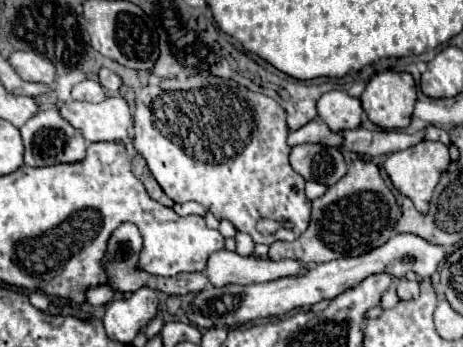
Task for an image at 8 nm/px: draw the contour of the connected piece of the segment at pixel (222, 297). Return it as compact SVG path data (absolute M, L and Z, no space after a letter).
M394 234L386 244L362 254L336 258L330 262L320 262L314 268L308 268L298 276L284 276L278 280L250 284L250 286L224 286L224 288L208 288L202 290L194 302L188 306L186 316L194 326L212 328L212 326L240 326L244 322L252 322L266 316L282 316L294 308L306 308L320 300L332 300L338 294L356 288L364 278L372 274L390 274L392 278L404 278L408 270L416 272L420 278L432 276L444 258L444 248L422 240L416 234Z

